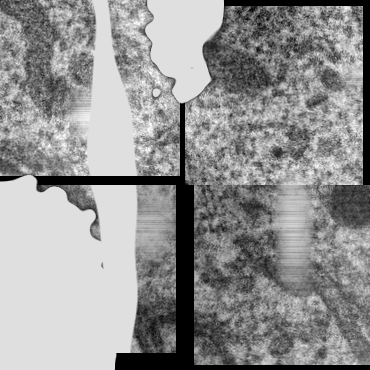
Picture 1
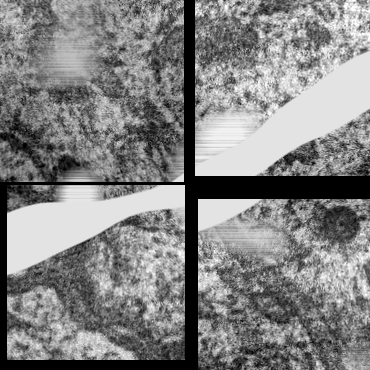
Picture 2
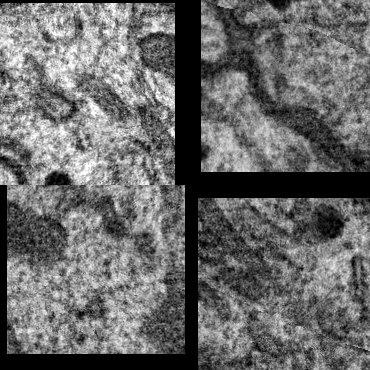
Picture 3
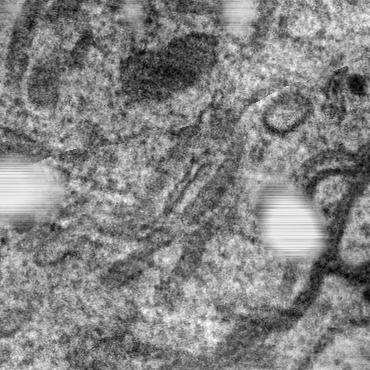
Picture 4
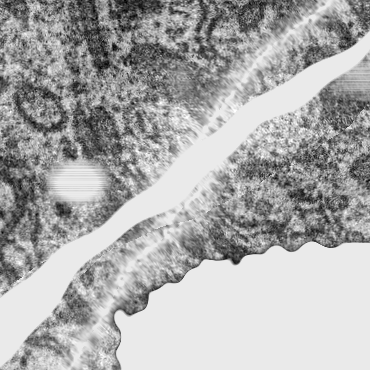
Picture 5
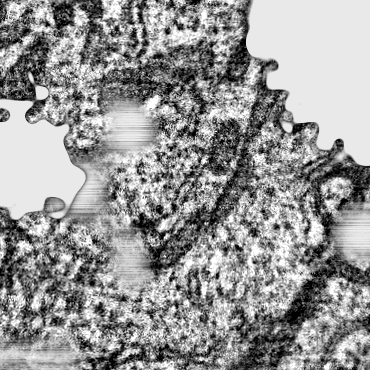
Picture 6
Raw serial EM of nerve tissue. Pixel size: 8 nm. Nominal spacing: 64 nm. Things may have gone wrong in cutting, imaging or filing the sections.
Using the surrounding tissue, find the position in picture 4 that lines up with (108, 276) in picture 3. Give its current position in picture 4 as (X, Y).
(80, 110)

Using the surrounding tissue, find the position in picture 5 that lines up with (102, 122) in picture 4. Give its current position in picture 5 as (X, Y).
(288, 145)

